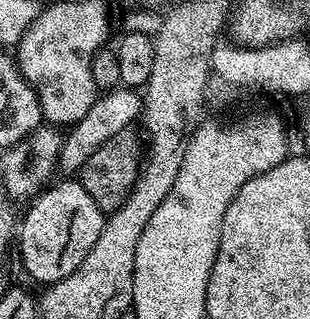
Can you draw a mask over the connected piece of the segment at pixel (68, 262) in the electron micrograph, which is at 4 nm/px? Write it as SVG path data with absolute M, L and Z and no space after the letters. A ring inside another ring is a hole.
M79 180L60 181L64 182L41 189L31 199L32 207L25 212L24 219L18 222L20 262L34 281L43 284L57 282L74 273L78 264L86 260L90 248L94 248L94 240L98 240L106 217L105 211L90 200L90 192L82 188Z

